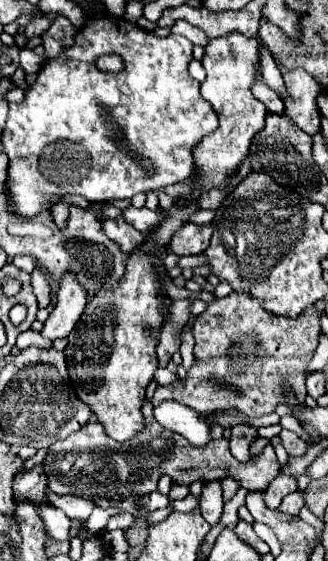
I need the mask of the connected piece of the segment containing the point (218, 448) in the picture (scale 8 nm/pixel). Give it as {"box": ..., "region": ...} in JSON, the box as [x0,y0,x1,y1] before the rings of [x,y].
{"box":[43,404,279,514],"region":[[[143,404],[143,416],[147,420],[145,430],[127,442],[115,442],[105,436],[103,426],[91,420],[85,428],[73,432],[65,440],[57,440],[49,446],[43,460],[43,470],[49,480],[49,488],[55,494],[73,494],[91,500],[97,508],[115,508],[119,512],[135,514],[139,510],[137,498],[157,490],[161,476],[171,476],[173,484],[189,486],[193,482],[233,478],[245,490],[263,492],[267,484],[279,474],[279,462],[273,446],[267,444],[261,454],[251,456],[247,462],[239,462],[229,452],[229,440],[213,440],[207,446],[193,446],[183,436],[163,428],[153,416],[153,404]]]}

